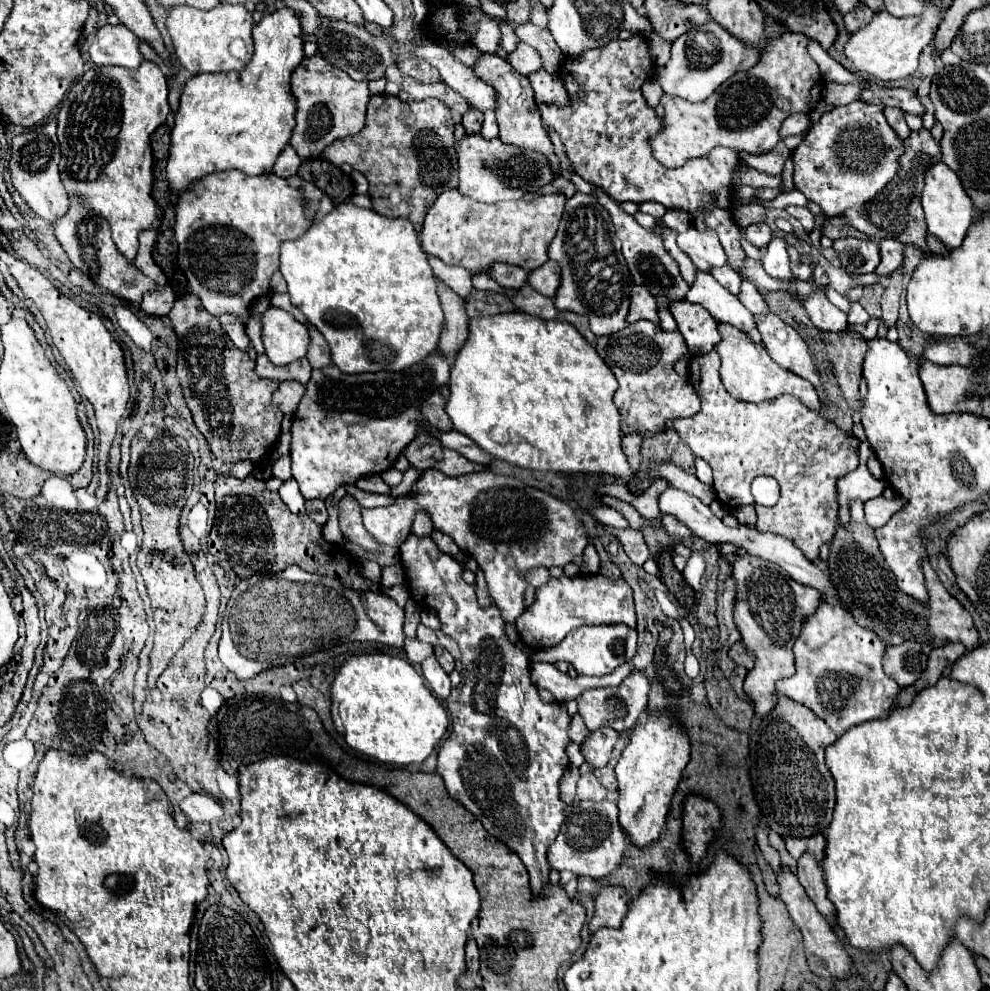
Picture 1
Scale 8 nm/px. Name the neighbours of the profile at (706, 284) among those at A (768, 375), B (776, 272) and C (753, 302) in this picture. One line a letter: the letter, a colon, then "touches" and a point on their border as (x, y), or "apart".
A: touches (734, 326)
B: apart
C: touches (744, 305)

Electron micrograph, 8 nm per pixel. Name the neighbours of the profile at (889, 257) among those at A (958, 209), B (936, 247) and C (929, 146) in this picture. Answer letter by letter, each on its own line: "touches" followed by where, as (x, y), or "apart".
A: apart
B: apart
C: touches (892, 238)

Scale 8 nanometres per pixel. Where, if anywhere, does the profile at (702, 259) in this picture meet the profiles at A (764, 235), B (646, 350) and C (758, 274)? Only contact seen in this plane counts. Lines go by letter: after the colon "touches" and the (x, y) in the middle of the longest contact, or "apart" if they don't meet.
A: apart
B: apart
C: apart

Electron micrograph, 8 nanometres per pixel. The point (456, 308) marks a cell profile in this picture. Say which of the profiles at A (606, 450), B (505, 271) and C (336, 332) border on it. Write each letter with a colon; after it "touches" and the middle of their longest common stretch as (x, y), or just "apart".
A: touches (465, 340)
B: apart
C: touches (442, 312)

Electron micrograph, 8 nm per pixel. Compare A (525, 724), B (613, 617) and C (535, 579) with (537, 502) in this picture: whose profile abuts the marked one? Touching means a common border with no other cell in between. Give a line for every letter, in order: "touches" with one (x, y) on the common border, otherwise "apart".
A: touches (499, 612)
B: touches (519, 616)
C: touches (532, 568)

